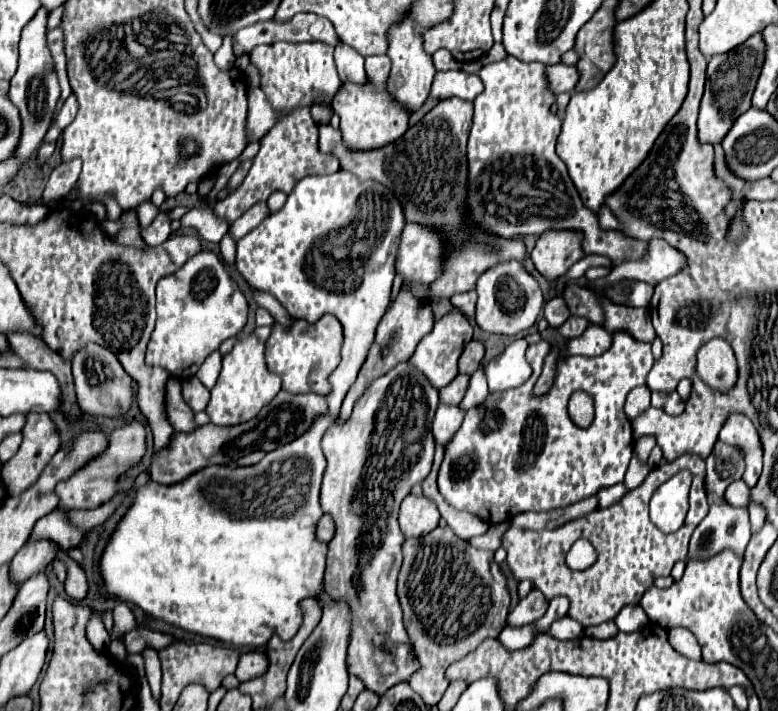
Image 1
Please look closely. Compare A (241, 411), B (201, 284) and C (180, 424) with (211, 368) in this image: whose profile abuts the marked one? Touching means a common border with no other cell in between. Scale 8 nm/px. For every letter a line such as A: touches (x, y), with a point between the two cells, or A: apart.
A: touches (218, 375)
B: touches (205, 360)
C: apart

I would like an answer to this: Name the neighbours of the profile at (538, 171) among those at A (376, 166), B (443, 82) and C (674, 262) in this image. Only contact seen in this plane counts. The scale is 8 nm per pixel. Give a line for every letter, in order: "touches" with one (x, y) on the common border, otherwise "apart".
A: touches (466, 163)
B: touches (482, 84)
C: touches (634, 258)

